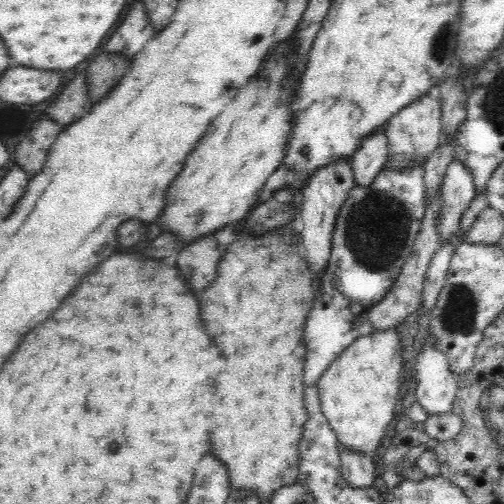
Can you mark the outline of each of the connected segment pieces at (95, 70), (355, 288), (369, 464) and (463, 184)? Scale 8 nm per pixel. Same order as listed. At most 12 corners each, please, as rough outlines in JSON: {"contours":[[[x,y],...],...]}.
{"contours":[[[102,52],[88,66],[92,102],[128,70],[130,58]],[[385,165],[336,213],[335,288],[375,305],[412,254],[424,165]],[[337,441],[343,475],[355,488],[371,488],[370,454]],[[452,161],[442,184],[440,239],[453,237],[474,198],[472,171]]]}

